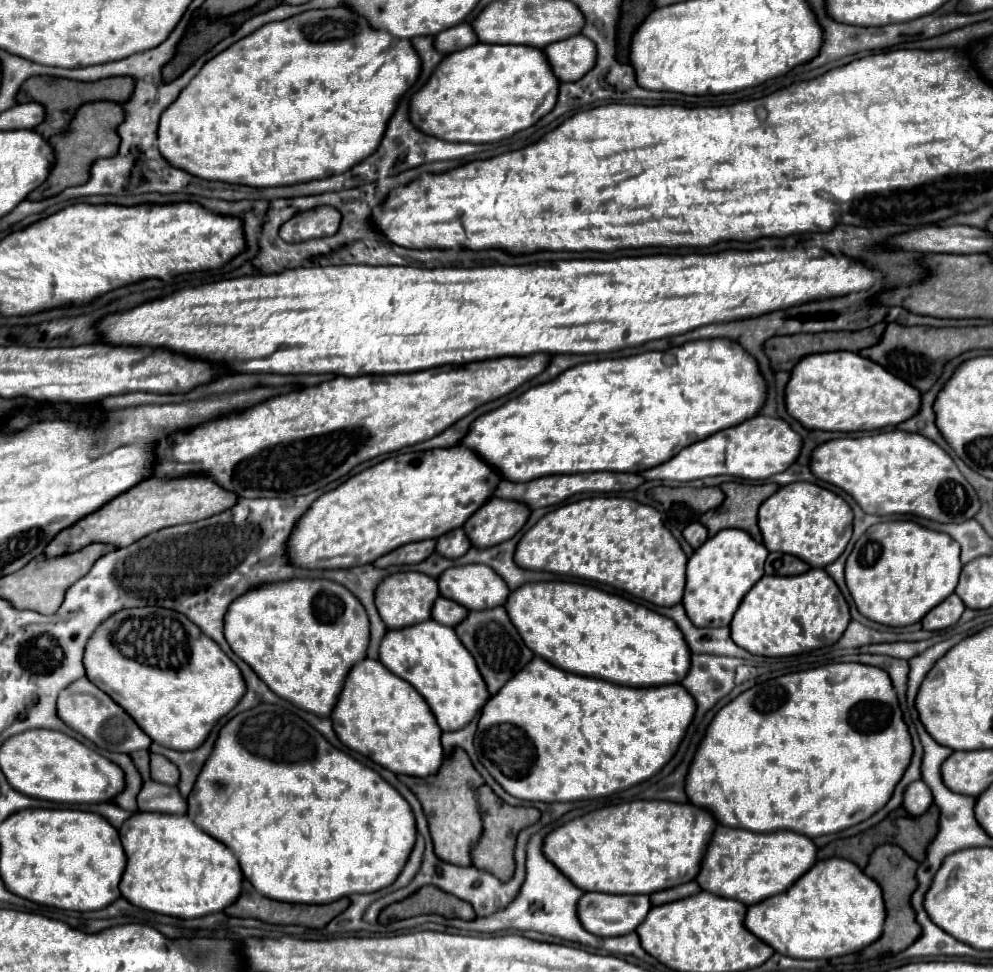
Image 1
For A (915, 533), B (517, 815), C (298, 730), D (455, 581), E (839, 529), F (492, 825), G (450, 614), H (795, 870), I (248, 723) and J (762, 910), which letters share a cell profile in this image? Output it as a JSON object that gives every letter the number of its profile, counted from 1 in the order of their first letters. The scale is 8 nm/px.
{"A":1,"B":2,"C":3,"D":4,"E":5,"F":2,"G":6,"H":7,"I":3,"J":8}

